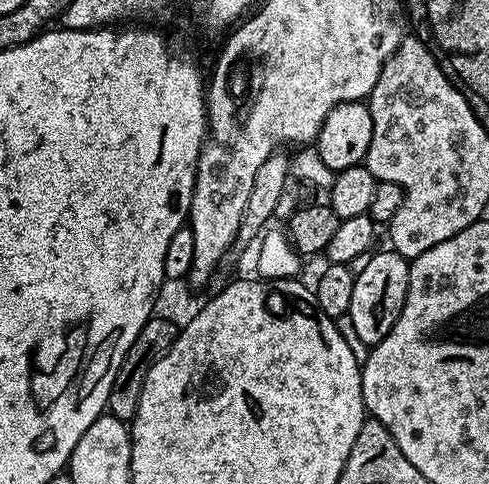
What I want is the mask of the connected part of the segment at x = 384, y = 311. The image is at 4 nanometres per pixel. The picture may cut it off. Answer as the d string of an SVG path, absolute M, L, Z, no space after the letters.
M393 251L376 253L369 258L371 261L362 270L360 268L357 270L352 287L348 320L352 323L352 327L356 327L356 335L360 335L362 347L379 345L388 335L388 331L392 331L406 302L410 282L410 261L407 258Z

